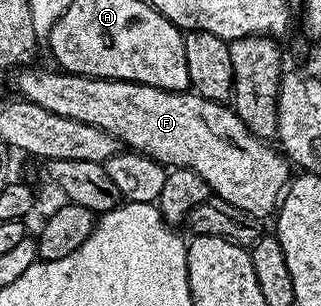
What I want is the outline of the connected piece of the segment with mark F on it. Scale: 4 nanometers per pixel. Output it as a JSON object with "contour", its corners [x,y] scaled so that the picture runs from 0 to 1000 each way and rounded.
{"contour":[[[178,239],[62,245],[56,294],[69,307],[59,310],[84,333],[125,340],[125,353],[153,373],[321,412],[364,438],[371,454],[393,461],[396,451],[417,474],[408,480],[470,503],[526,546],[611,559],[636,575],[676,644],[710,654],[710,667],[735,667],[735,680],[760,680],[760,693],[785,693],[785,706],[826,716],[829,699],[850,703],[863,690],[872,650],[894,631],[910,592],[907,533],[863,474],[844,471],[813,438],[788,438],[713,343],[692,346],[688,330],[664,333],[601,301],[502,294],[492,281],[374,268],[349,255],[265,255],[259,242]]]}

